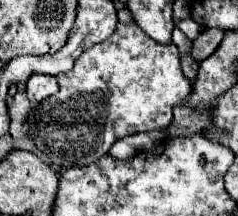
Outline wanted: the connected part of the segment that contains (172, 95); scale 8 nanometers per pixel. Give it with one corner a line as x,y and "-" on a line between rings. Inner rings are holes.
134,22
118,24
110,38
88,48
70,72
58,76
58,84
60,90
54,96
40,102
40,106
28,114
26,122
28,136
34,142
34,146
48,158
50,164
62,168
88,166
90,162
96,162
98,158
108,154
110,146
120,138
166,128
172,122
174,106
182,104
190,94
190,82
184,78
180,68
178,48
174,44
154,42

